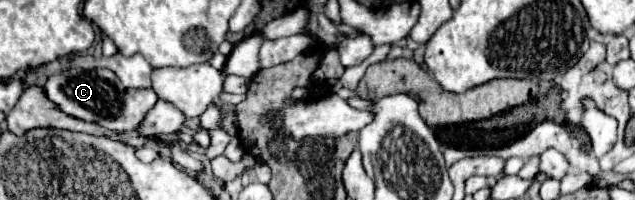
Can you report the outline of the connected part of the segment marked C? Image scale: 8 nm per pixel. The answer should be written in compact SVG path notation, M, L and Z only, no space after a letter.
M71 69L61 75L53 75L45 83L45 95L65 115L89 123L97 123L115 133L137 133L147 113L153 109L153 105L159 99L153 89L133 91L121 87L121 81L109 69L93 69L93 71Z

